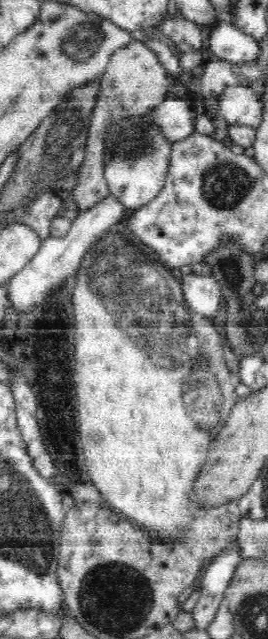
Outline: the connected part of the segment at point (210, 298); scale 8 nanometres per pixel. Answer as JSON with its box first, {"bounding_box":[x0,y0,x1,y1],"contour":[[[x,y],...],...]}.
{"bounding_box":[181,273,223,317],"contour":[[[211,273],[186,274],[181,283],[184,284],[182,294],[185,296],[185,303],[195,314],[205,317],[216,315],[223,297],[220,285]]]}

